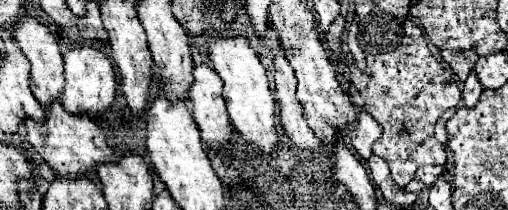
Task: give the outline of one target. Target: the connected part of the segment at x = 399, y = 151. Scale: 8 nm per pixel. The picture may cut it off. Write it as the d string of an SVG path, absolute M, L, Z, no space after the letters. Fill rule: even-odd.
M406 18L404 36L398 48L384 54L366 54L364 70L356 66L352 54L346 54L346 64L350 68L350 82L356 84L364 98L364 110L370 112L384 128L374 154L388 162L392 180L404 188L420 166L446 164L446 150L434 138L434 124L448 108L462 102L462 92L452 70L444 68L444 64L432 56L424 32Z

